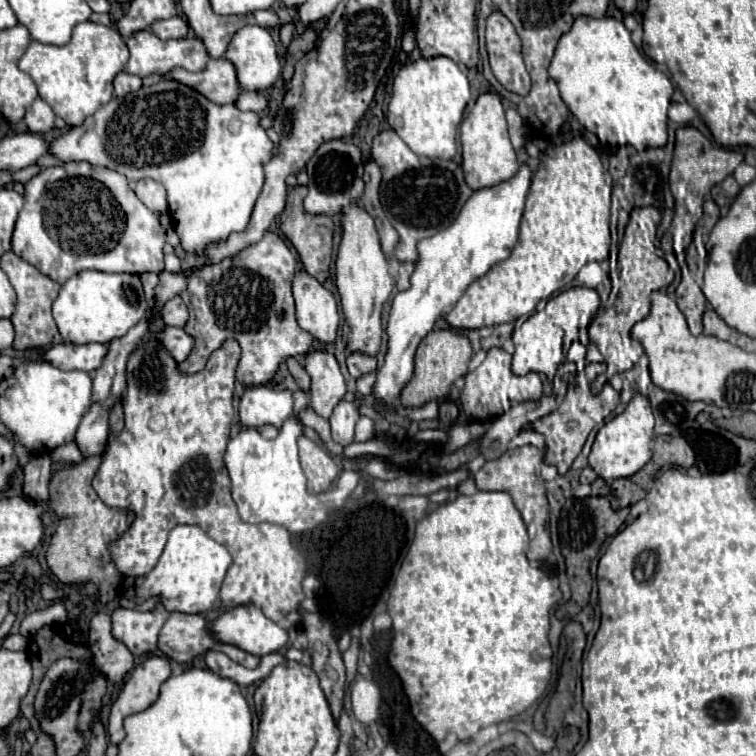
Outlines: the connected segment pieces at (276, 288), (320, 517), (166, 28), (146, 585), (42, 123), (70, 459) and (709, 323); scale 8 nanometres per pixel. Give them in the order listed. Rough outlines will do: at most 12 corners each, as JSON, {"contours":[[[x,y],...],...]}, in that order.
{"contours":[[[277,233],[199,269],[181,295],[195,349],[239,339],[237,379],[271,381],[313,335],[295,319],[297,261]],[[303,423],[275,439],[241,429],[225,467],[245,523],[315,529],[341,509],[343,489],[307,493],[297,457]],[[175,15],[155,21],[157,37],[185,37],[189,23]],[[201,527],[171,529],[135,601],[213,607],[233,557]],[[37,97],[25,115],[31,133],[49,133],[53,109]],[[77,443],[53,449],[51,459],[79,463],[83,453]],[[713,309],[703,313],[705,335],[735,341],[731,329]]]}

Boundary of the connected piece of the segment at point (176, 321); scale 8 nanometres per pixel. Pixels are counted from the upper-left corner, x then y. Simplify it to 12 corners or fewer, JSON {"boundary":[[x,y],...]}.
{"boundary":[[179,295],[163,307],[163,323],[185,327],[189,311]]}

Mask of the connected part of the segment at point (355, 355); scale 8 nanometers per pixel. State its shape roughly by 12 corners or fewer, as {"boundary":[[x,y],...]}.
{"boundary":[[349,351],[345,363],[351,377],[377,369],[377,357]]}

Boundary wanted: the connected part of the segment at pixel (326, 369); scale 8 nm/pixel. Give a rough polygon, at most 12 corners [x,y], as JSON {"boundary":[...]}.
{"boundary":[[317,349],[304,367],[311,389],[293,392],[293,409],[329,419],[347,393],[333,353]]}

